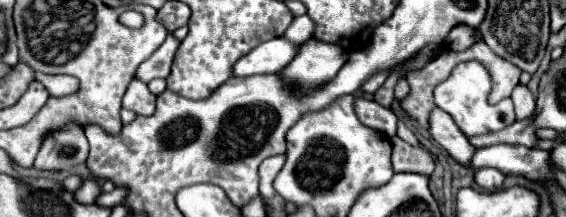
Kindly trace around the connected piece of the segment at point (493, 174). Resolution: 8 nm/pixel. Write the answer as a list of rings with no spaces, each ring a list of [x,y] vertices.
[[[476,169],[474,181],[484,189],[496,189],[504,183],[504,175],[498,169]]]

